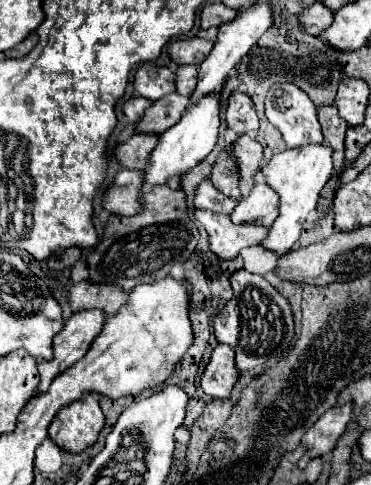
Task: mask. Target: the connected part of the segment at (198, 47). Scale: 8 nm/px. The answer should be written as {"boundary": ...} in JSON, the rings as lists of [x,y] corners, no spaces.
{"boundary":[[[195,36],[195,38],[171,42],[169,56],[175,64],[195,64],[195,66],[199,66],[207,58],[211,48],[213,48],[211,40]]]}

